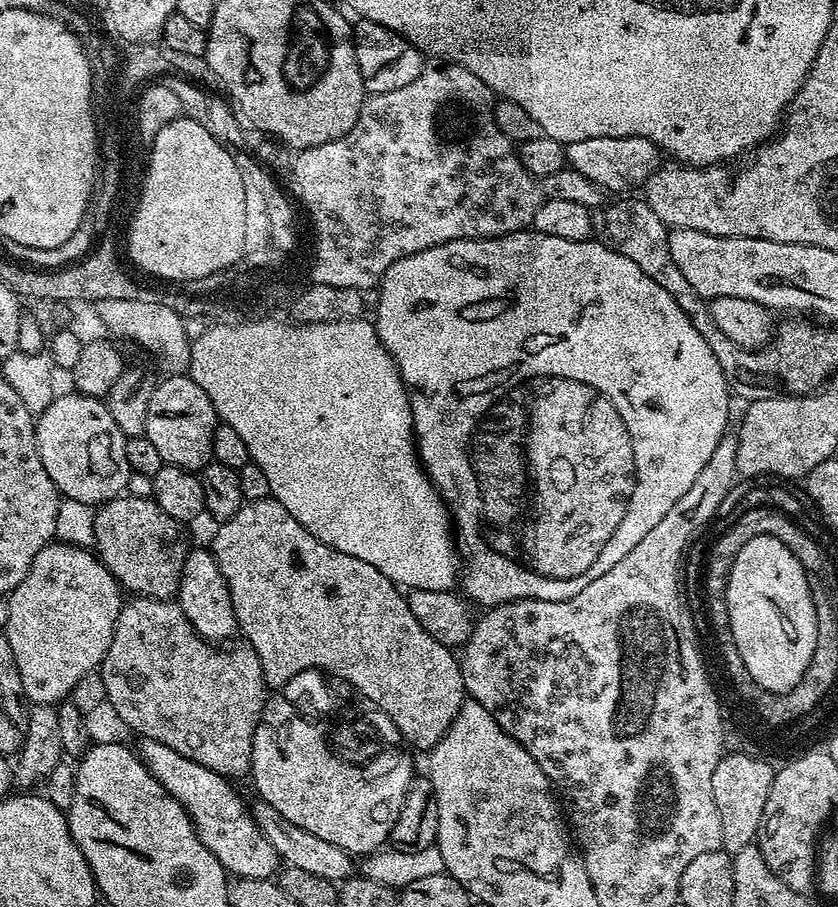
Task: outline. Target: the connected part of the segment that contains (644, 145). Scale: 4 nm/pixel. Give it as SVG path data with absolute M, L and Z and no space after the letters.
M609 136L582 138L582 142L570 142L564 150L564 159L567 167L573 168L578 174L582 174L582 178L594 182L608 194L612 194L612 192L628 194L631 193L628 192L631 188L639 189L646 182L646 178L650 178L650 174L660 171L662 167L660 156L662 157L662 149L654 142L650 142L646 138L638 138L637 136L631 136L630 138L610 138Z

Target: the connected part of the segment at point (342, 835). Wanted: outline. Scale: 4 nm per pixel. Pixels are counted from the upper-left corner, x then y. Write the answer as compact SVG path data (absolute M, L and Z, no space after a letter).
M280 694L265 699L264 709L260 715L258 726L254 730L254 746L252 747L252 770L250 780L256 783L256 796L266 801L270 806L274 806L274 810L278 810L278 814L282 814L282 818L286 818L290 822L294 822L294 826L302 826L302 830L306 830L310 834L314 834L314 838L323 838L325 842L334 842L334 846L338 846L342 850L346 850L353 857L364 858L369 853L383 849L389 843L392 831L394 830L394 822L398 822L398 810L402 810L402 802L404 796L408 792L408 787L412 784L414 769L412 769L412 760L404 752L388 752L388 750L380 751L377 756L373 756L371 760L364 763L344 762L348 764L339 764L335 760L333 749L330 747L326 736L323 736L318 729L315 728L313 721L305 715L300 715L296 708L290 702L284 700Z

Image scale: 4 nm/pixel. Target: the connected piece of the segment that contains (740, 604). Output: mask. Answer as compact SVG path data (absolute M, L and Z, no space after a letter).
M773 536L750 538L750 542L738 550L738 558L734 558L726 590L730 630L745 671L764 691L785 693L794 690L816 653L816 601L813 585L808 585L808 580L809 573L804 571L804 564L790 554L790 546Z

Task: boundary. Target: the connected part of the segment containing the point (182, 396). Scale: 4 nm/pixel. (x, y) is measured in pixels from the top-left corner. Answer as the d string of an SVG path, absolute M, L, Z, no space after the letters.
M168 374L163 378L165 380L157 383L150 398L143 435L146 440L154 442L165 464L199 473L213 459L212 435L218 423L216 411L210 398L206 398L206 390L202 390L191 375Z

